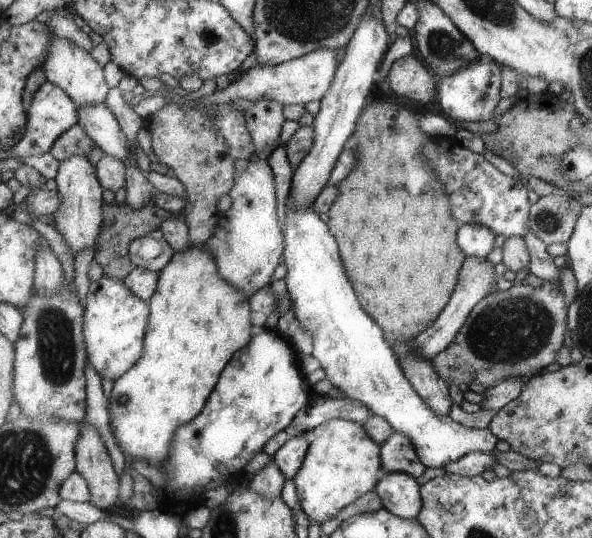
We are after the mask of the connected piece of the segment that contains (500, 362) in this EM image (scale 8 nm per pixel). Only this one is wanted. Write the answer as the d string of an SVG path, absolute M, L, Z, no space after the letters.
M559 279L543 281L540 287L535 288L531 285L513 284L510 289L495 291L477 303L451 346L434 358L434 365L449 386L463 382L467 385L479 383L487 389L507 379L525 379L528 382L557 360L557 354L566 344L565 334L570 332L568 317L569 306L561 292Z

